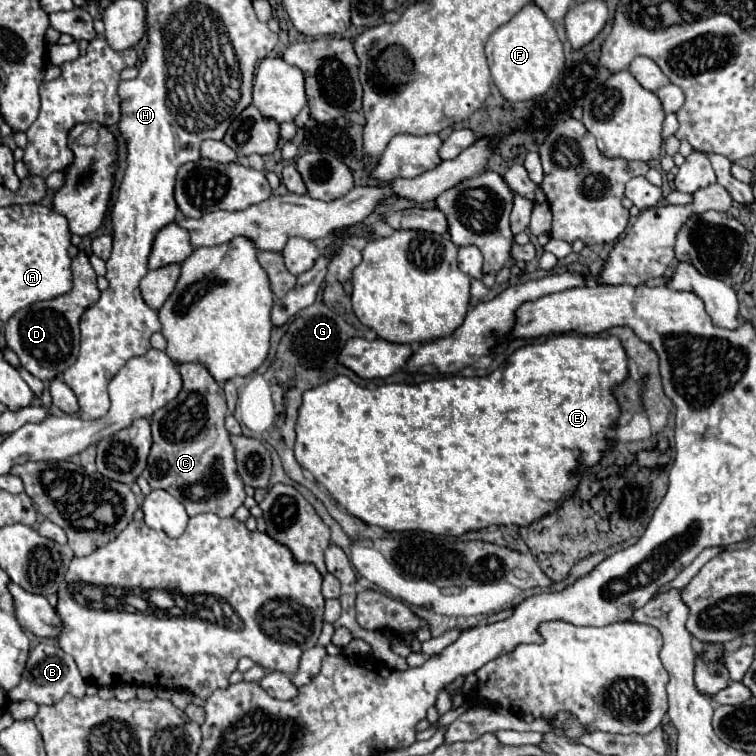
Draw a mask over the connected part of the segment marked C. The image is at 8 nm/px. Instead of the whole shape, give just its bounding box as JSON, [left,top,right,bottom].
[144,363,246,517]

